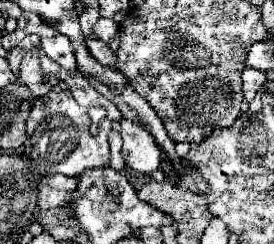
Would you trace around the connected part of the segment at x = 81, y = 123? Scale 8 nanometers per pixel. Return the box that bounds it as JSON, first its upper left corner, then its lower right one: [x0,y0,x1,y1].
[23,88,111,176]

